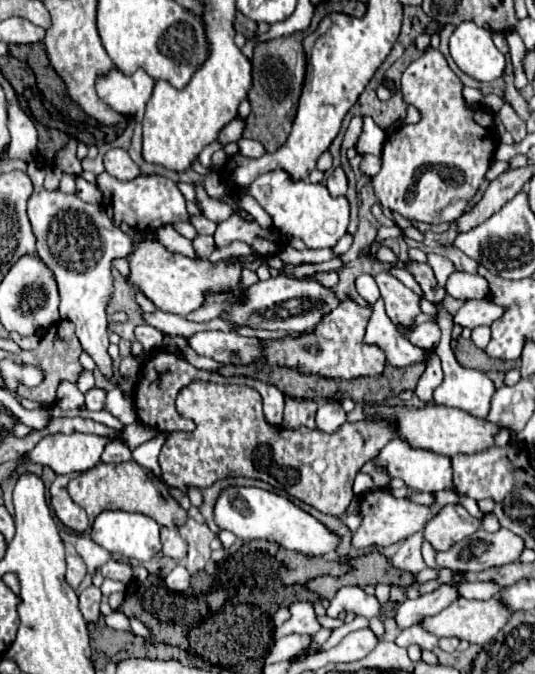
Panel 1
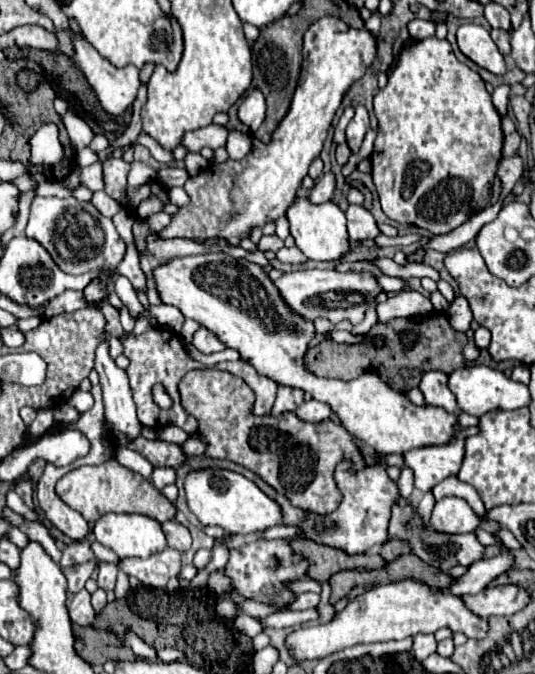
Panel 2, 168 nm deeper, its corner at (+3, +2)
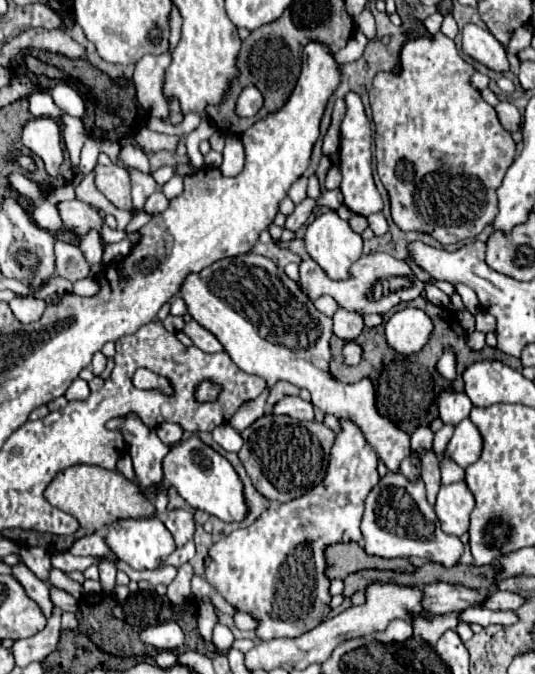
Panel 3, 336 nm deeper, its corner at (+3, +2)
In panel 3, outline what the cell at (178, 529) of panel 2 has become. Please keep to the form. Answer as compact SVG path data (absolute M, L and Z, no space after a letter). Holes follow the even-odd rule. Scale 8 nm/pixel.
M173 509L163 517L165 527L171 531L177 547L193 539L195 533L195 511L193 509Z

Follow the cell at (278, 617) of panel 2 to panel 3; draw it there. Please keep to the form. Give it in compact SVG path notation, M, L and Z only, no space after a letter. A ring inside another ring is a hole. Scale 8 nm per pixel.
M237 611L237 613L233 615L233 625L235 625L237 629L241 629L241 631L251 631L251 629L255 629L257 621L255 621L251 615Z

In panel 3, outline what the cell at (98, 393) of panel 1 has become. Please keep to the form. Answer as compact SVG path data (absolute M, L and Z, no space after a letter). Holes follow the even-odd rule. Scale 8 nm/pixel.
M77 377L77 379L69 385L69 389L65 391L65 397L67 397L67 401L85 399L85 397L87 397L87 381L83 381L83 379Z

